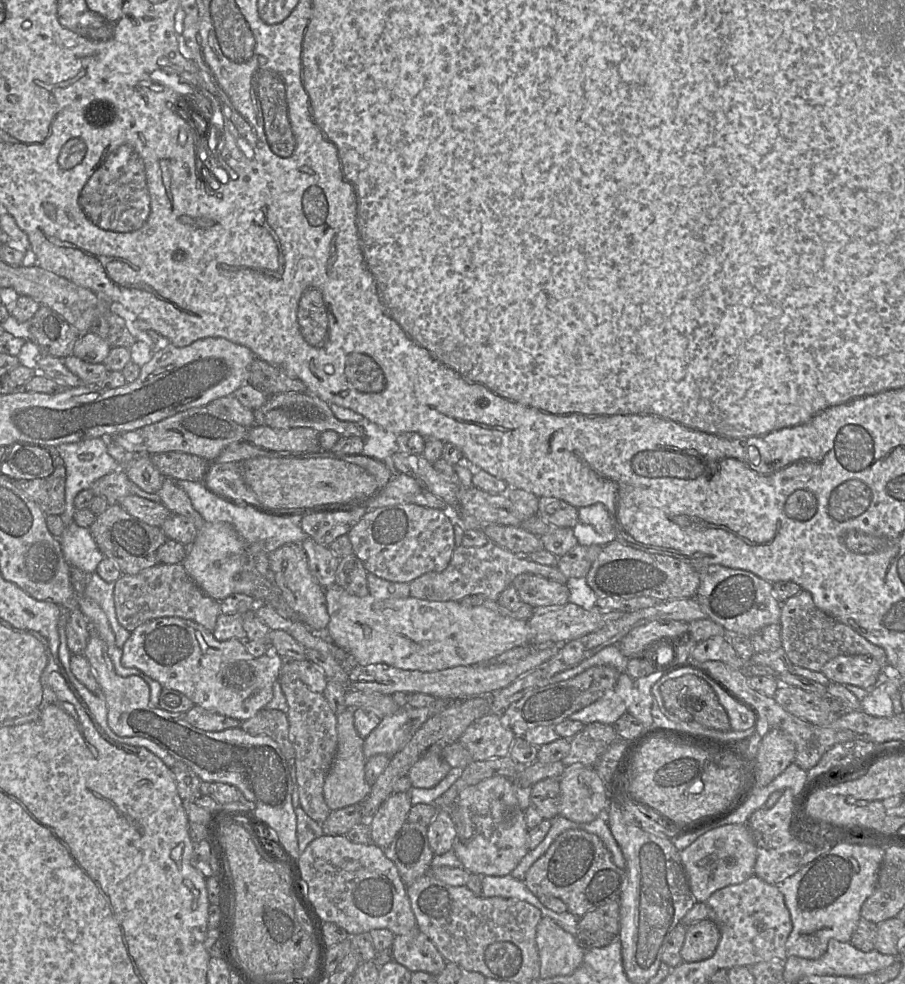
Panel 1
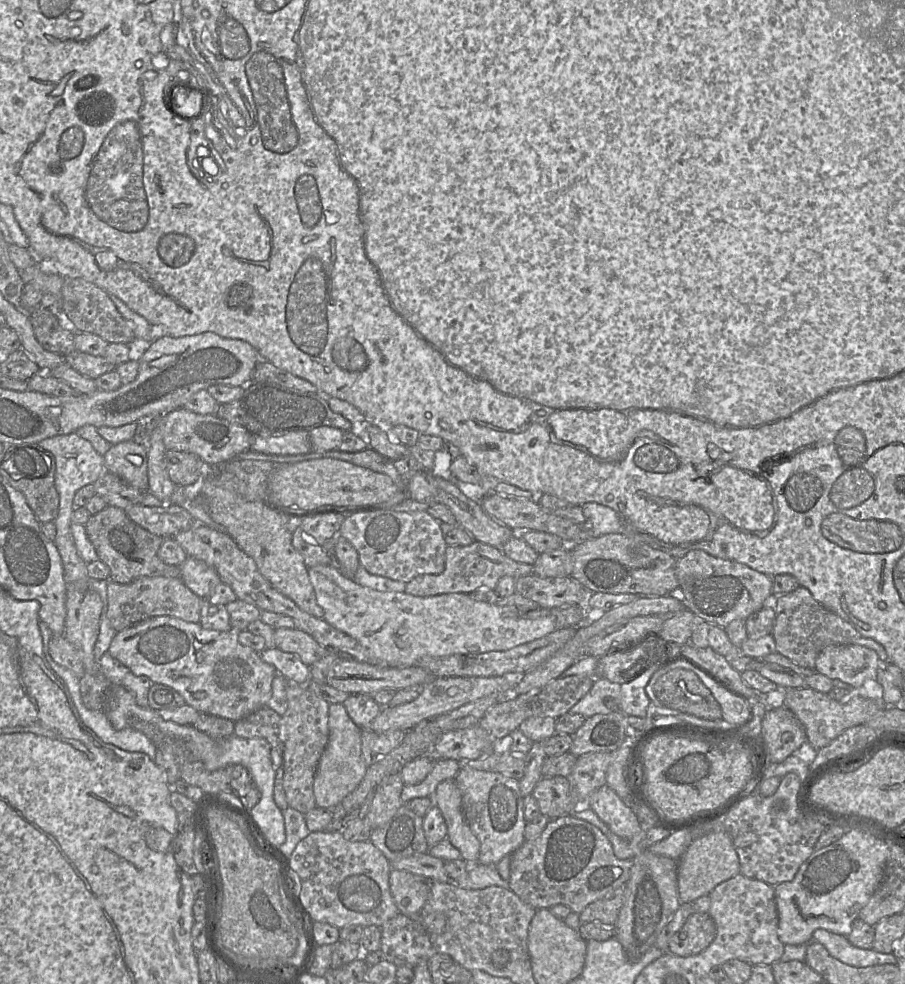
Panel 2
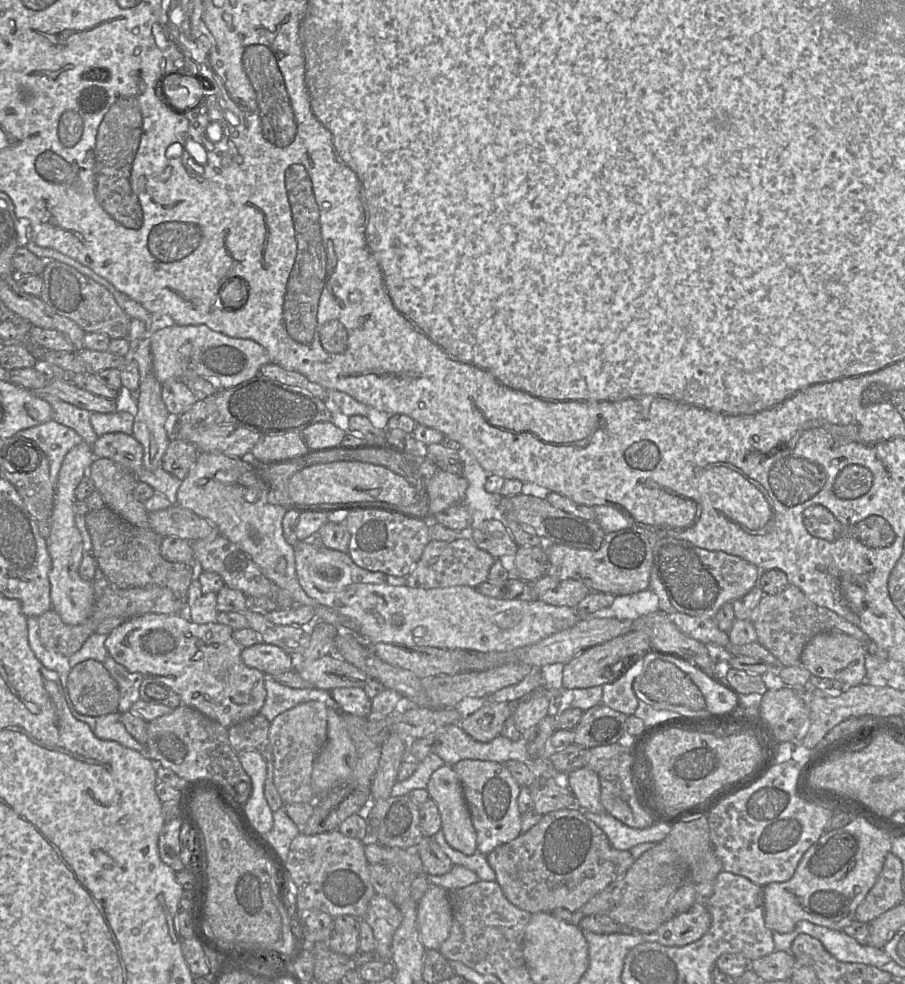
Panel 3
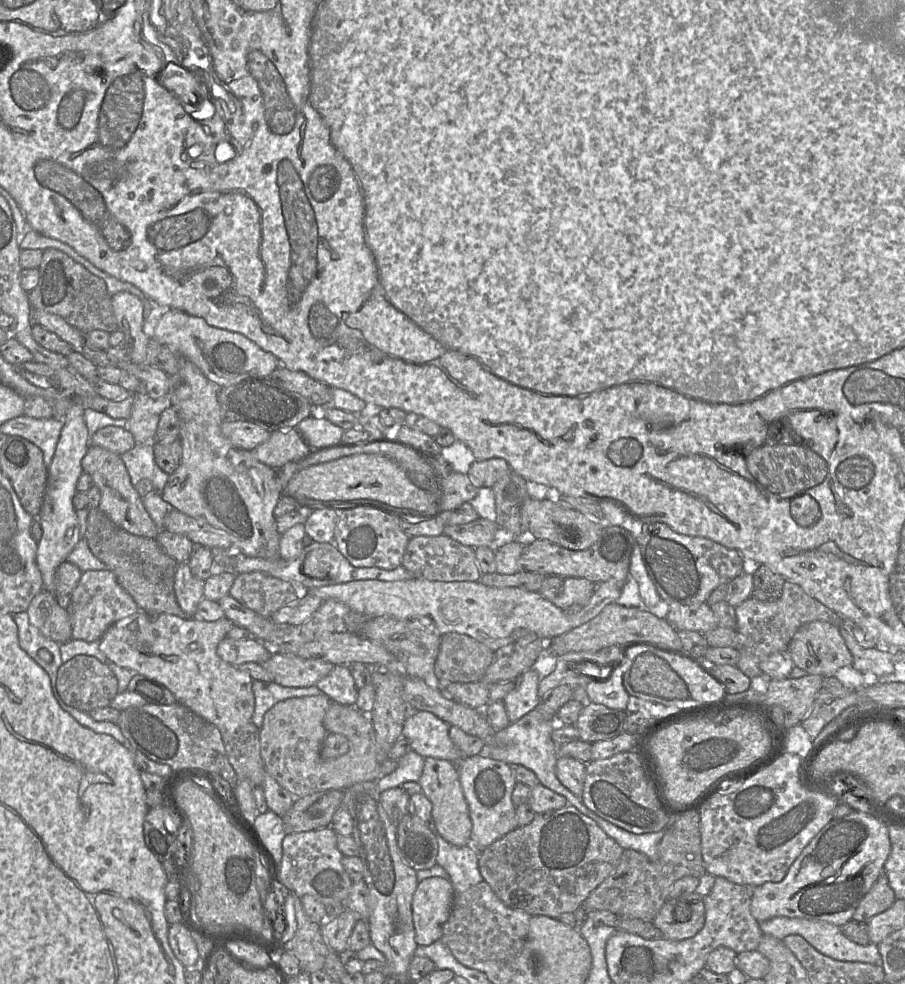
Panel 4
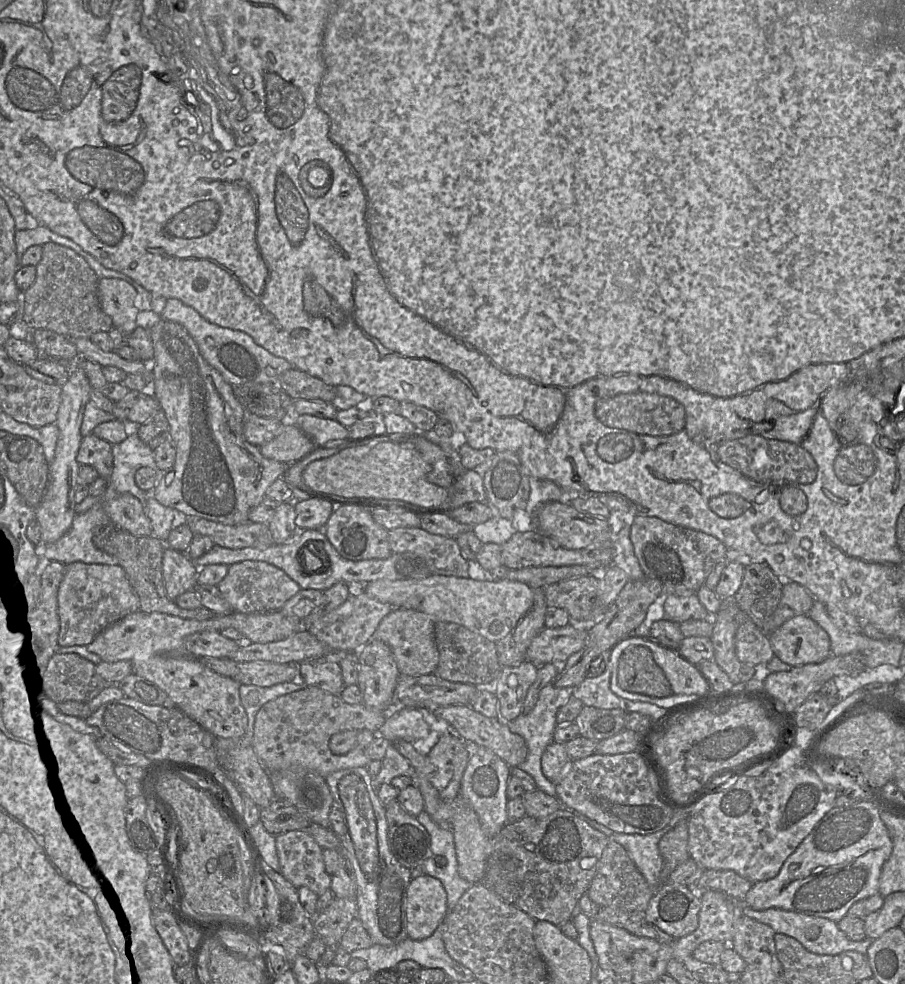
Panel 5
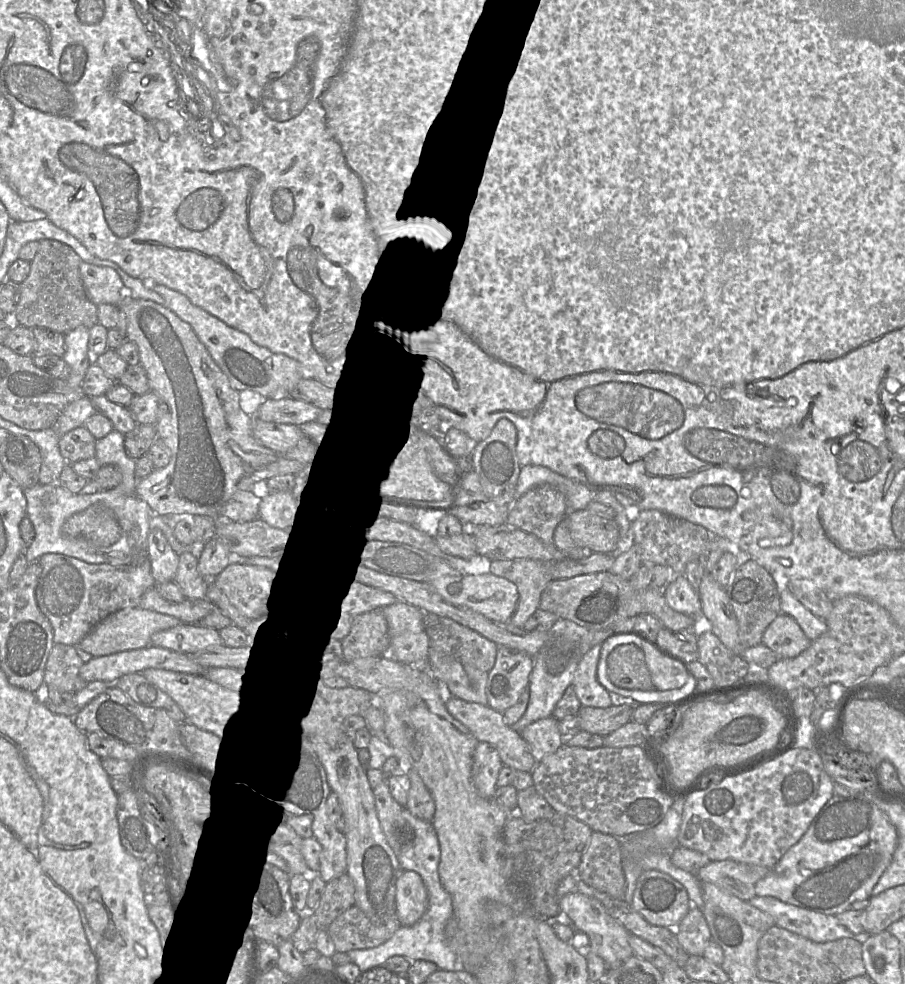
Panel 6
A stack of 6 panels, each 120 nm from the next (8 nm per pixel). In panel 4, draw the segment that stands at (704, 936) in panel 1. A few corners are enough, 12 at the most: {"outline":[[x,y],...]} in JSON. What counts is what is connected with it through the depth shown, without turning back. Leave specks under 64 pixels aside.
{"outline":[[704,897],[668,898],[652,923],[664,938],[691,938],[705,923]]}

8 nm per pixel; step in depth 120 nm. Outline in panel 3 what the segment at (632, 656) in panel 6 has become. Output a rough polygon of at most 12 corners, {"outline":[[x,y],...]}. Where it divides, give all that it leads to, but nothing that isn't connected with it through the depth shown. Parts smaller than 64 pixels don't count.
{"outline":[[656,659],[643,671],[650,699],[698,711],[704,696],[687,674]]}

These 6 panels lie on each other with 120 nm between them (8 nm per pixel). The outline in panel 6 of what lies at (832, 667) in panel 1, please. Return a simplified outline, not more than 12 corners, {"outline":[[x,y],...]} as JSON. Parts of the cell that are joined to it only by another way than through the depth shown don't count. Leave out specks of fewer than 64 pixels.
{"outline":[[780,613],[762,643],[794,658],[812,643],[791,616]]}

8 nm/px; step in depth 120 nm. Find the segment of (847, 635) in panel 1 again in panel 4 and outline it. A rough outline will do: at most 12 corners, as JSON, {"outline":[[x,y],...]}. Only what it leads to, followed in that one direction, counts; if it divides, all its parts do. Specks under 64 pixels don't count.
{"outline":[[785,581],[772,602],[735,607],[736,667],[750,679],[804,624],[839,614]]}

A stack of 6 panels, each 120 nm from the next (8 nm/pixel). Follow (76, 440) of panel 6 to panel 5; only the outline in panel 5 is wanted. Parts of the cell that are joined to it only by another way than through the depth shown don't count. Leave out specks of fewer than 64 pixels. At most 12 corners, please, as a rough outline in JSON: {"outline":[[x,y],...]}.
{"outline":[[90,434],[76,458],[108,480],[113,471],[112,444]]}

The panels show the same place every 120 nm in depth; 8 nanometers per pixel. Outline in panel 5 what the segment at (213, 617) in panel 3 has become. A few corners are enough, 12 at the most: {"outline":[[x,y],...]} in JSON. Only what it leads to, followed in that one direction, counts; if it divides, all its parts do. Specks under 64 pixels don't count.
{"outline":[[165,547],[162,574],[174,601],[197,586],[199,568],[185,553]]}

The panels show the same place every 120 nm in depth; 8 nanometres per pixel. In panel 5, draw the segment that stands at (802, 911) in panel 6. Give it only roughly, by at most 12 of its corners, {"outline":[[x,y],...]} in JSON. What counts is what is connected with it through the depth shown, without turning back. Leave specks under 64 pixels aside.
{"outline":[[780,908],[743,913],[795,938],[815,954],[857,951],[875,940],[851,940],[836,922]]}

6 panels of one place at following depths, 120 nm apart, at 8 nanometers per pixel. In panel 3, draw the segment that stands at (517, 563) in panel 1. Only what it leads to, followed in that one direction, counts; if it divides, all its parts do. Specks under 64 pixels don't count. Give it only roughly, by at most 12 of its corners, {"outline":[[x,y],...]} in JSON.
{"outline":[[467,535],[431,540],[406,586],[477,587],[495,562]]}

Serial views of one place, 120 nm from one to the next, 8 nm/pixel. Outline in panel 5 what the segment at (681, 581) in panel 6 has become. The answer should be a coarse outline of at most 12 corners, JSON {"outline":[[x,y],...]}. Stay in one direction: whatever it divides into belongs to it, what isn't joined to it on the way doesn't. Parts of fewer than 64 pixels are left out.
{"outline":[[667,595],[667,620],[709,620],[694,595]]}

